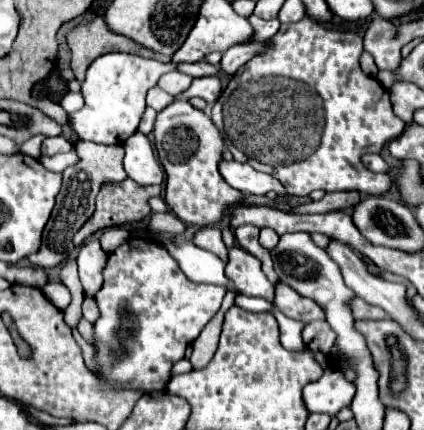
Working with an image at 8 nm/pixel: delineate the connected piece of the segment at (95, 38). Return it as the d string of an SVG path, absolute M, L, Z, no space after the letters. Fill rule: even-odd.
M98 16L90 24L82 24L68 34L68 46L72 50L72 72L78 82L84 82L88 66L102 54L108 52L128 52L144 58L164 60L162 54L156 54L120 34L114 34L106 28L104 18Z

